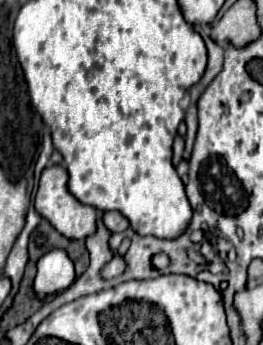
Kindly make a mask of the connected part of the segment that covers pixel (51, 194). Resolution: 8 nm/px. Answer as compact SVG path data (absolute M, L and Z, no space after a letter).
M50 165L44 169L34 207L44 219L48 219L56 227L56 231L60 231L68 239L86 239L88 235L96 233L96 209L90 205L82 205L68 191L68 171L60 165Z

